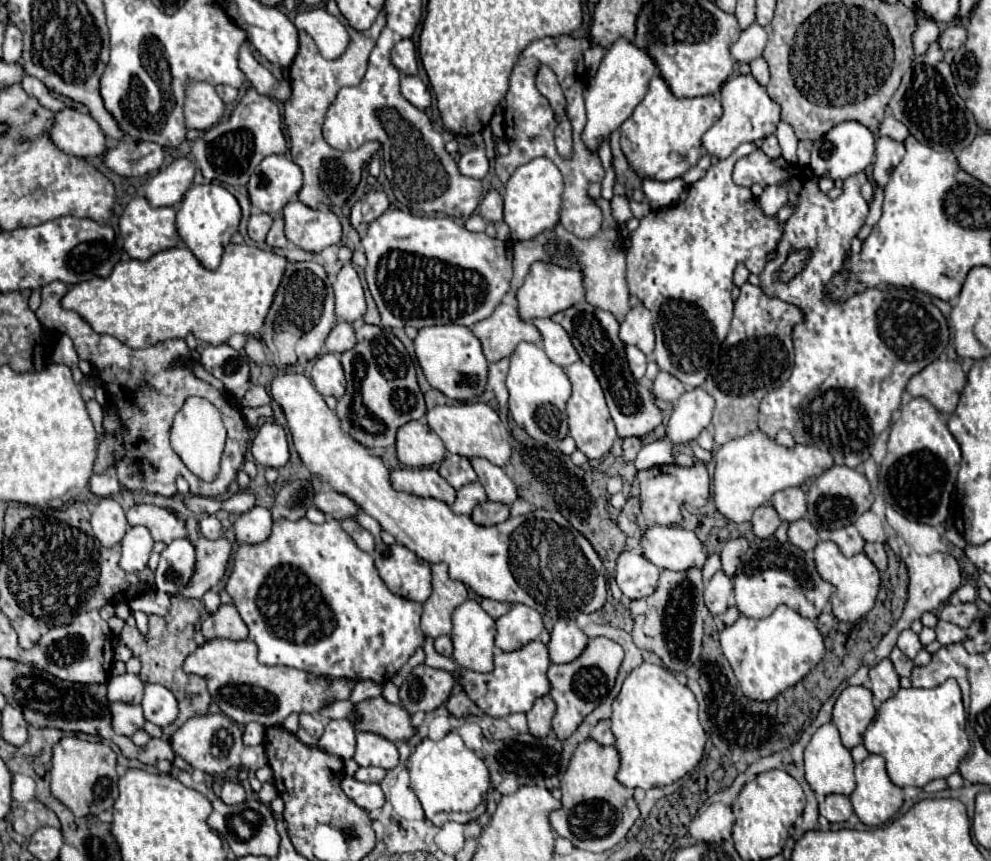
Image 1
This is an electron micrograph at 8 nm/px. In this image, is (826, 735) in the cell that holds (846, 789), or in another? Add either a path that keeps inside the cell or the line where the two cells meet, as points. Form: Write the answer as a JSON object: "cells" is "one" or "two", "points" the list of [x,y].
{"cells":"one","points":[[835,770]]}

